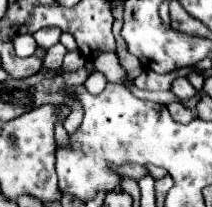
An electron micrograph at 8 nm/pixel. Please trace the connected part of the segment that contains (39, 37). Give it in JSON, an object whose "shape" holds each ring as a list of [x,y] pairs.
{"shape":[[[42,27],[40,31],[34,33],[34,39],[36,39],[38,47],[42,47],[42,49],[50,49],[52,45],[58,43],[60,33],[62,33],[62,31],[60,31],[58,27]]]}

